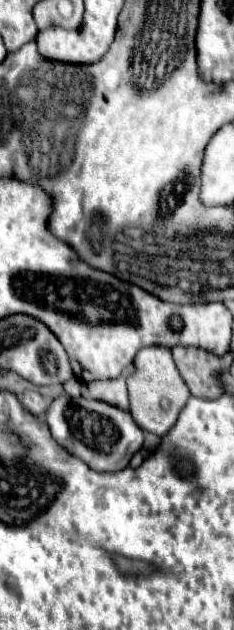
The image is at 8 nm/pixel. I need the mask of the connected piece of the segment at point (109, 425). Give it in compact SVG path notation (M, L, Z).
M60 396L50 404L46 412L46 422L54 440L62 448L66 448L70 454L74 454L98 472L118 472L126 468L134 452L142 448L144 440L142 430L134 424L134 418L128 412L98 400L84 402L84 398L74 400L70 396Z

